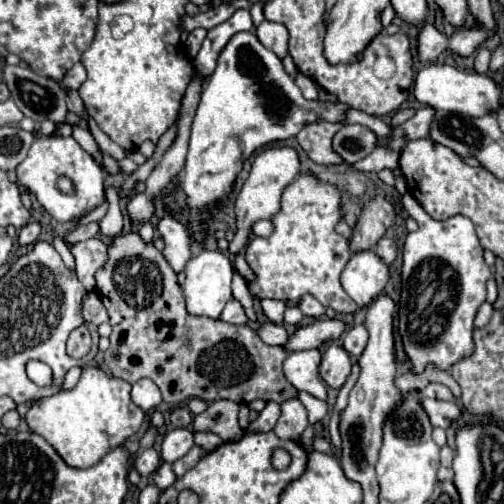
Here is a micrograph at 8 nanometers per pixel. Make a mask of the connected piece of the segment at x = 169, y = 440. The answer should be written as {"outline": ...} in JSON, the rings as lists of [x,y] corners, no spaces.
{"outline":[[[172,429],[164,435],[164,441],[162,441],[162,459],[168,461],[168,463],[174,463],[176,459],[184,457],[194,445],[194,437],[192,437],[192,431],[188,429]]]}

